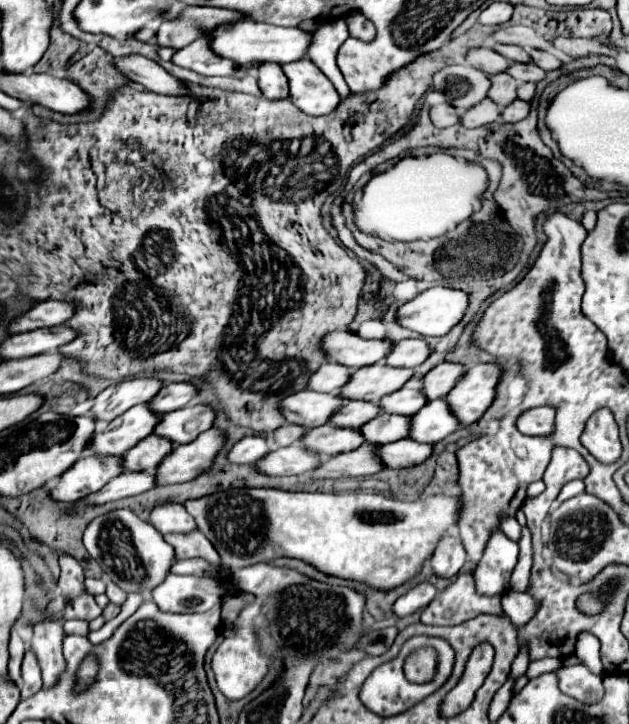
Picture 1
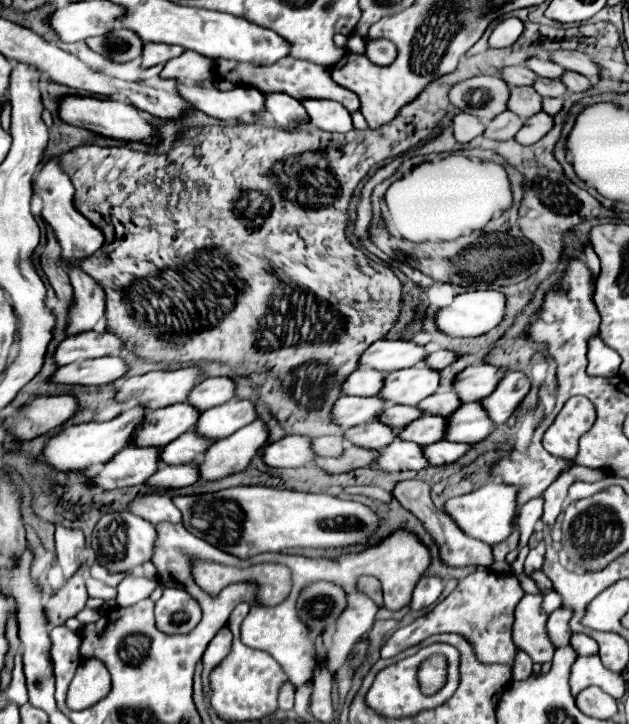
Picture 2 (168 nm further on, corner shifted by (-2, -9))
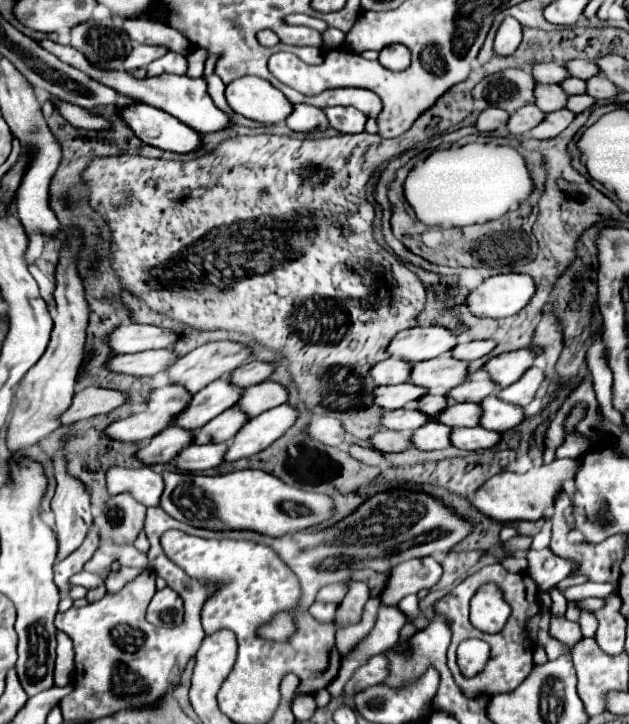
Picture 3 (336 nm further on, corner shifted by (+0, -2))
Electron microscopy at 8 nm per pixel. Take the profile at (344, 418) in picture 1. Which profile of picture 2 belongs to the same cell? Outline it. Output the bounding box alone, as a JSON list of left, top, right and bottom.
[379,406,423,428]

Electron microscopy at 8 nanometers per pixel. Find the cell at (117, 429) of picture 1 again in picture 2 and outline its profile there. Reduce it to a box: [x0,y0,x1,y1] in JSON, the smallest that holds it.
[131,404,199,448]

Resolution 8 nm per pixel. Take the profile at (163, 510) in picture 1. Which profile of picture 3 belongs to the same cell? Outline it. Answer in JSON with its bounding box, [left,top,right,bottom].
[105,465,163,507]

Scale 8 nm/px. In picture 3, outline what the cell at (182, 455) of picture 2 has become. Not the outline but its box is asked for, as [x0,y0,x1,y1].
[195,407,251,443]

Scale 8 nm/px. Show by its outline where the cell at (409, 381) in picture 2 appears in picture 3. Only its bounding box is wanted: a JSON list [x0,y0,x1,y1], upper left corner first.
[411,355,469,393]

